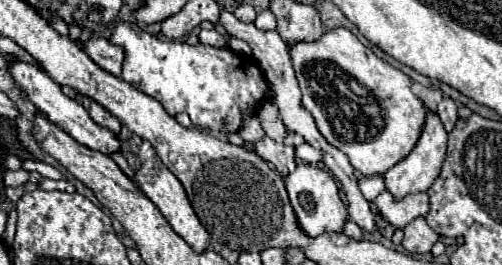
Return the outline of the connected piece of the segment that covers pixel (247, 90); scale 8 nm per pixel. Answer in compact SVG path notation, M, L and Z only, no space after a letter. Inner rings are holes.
M129 21L115 25L109 43L125 51L121 79L157 99L169 115L189 113L193 127L239 131L243 115L253 113L259 101L269 97L265 75L249 55L201 43L191 47L179 41L161 41ZM223 121L229 121L229 125L225 127Z

